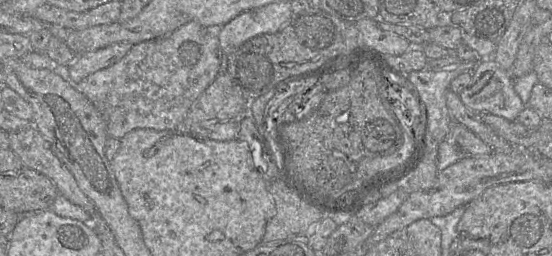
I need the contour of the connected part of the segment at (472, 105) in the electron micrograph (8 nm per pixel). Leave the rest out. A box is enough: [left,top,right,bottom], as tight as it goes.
[459,58,526,121]

